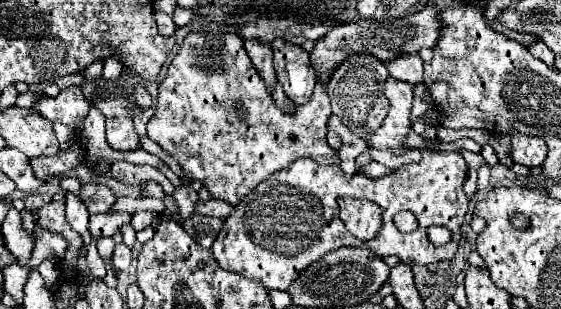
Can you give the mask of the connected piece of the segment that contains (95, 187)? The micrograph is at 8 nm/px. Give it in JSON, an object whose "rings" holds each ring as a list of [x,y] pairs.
{"rings":[[[101,183],[83,185],[79,197],[87,205],[89,213],[107,213],[113,209],[115,199],[117,199],[113,189],[109,189],[107,185],[101,185]]]}

